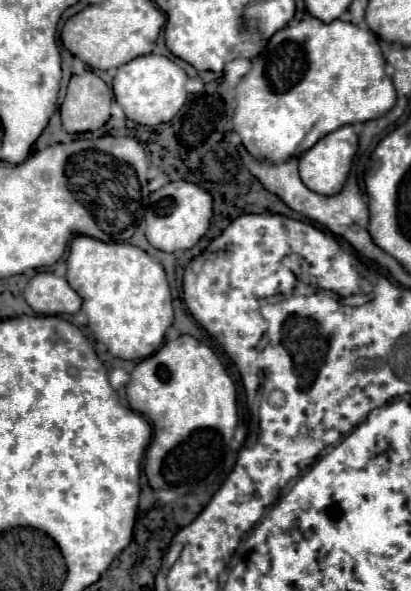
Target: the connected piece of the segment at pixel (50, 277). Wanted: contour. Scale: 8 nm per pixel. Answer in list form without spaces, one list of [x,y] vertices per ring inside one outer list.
[[[37,273],[27,283],[23,295],[25,295],[25,301],[29,303],[29,307],[39,315],[69,315],[69,313],[77,313],[81,309],[81,297],[69,287],[67,279],[55,277],[53,273]]]

